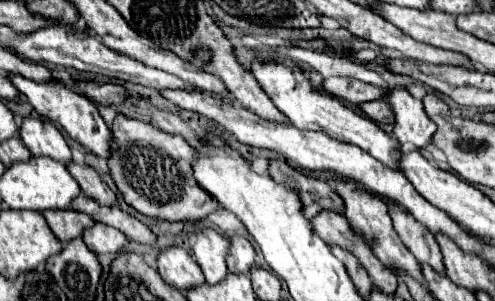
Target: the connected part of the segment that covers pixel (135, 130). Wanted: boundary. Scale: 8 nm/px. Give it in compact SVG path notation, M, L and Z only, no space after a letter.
M116 114L110 130L112 142L108 168L126 204L136 208L140 214L168 222L202 220L218 208L218 202L196 184L192 176L192 160L196 150L188 146L182 136L168 134L150 122L132 120L124 114Z

